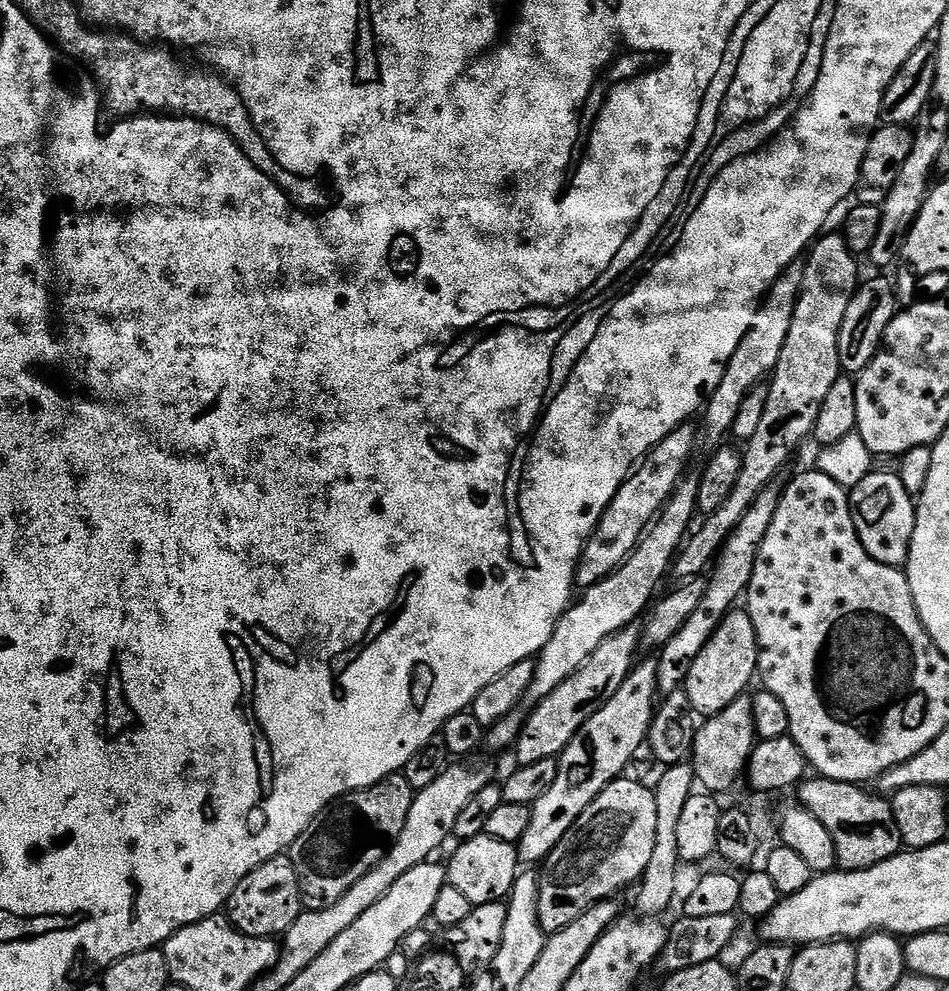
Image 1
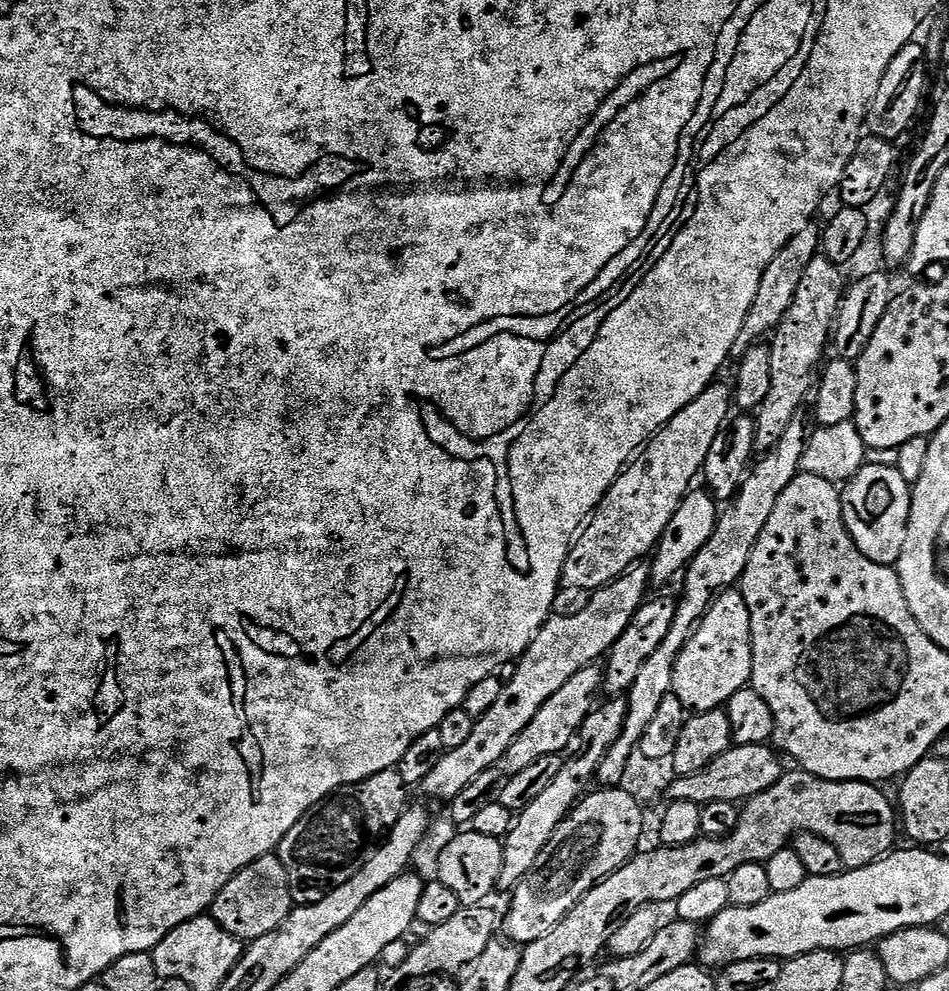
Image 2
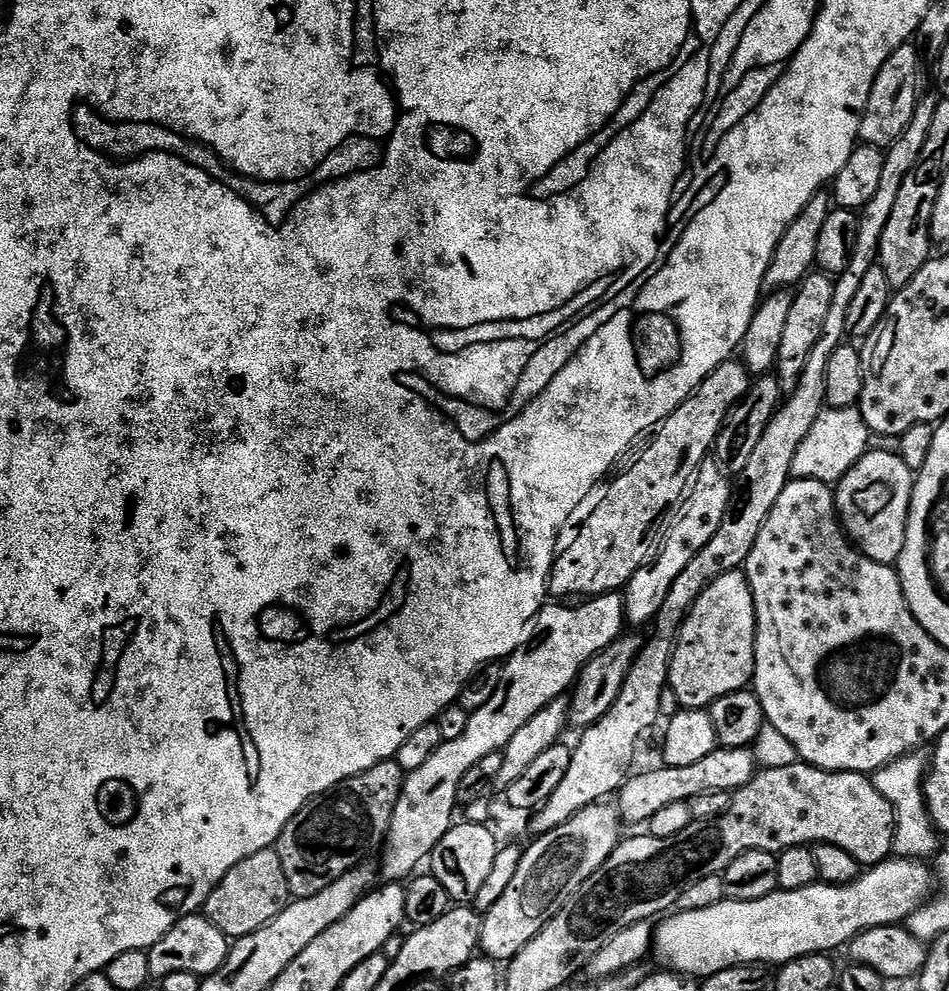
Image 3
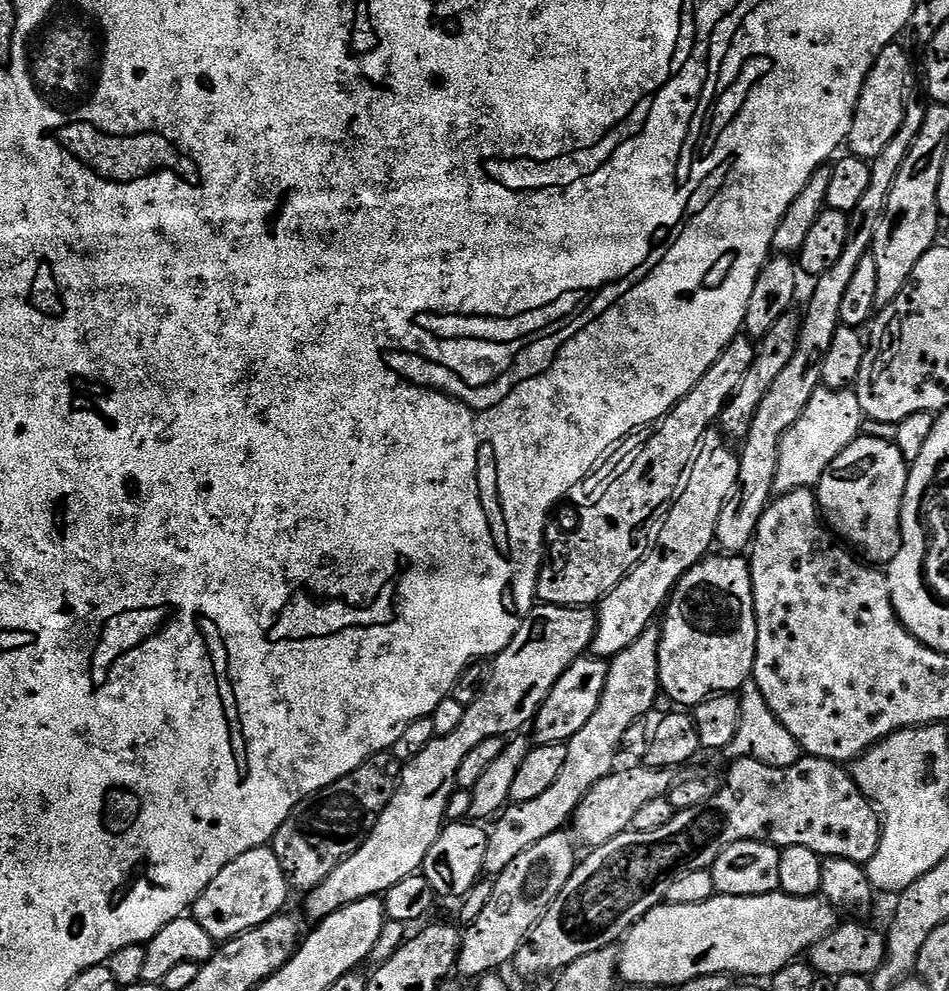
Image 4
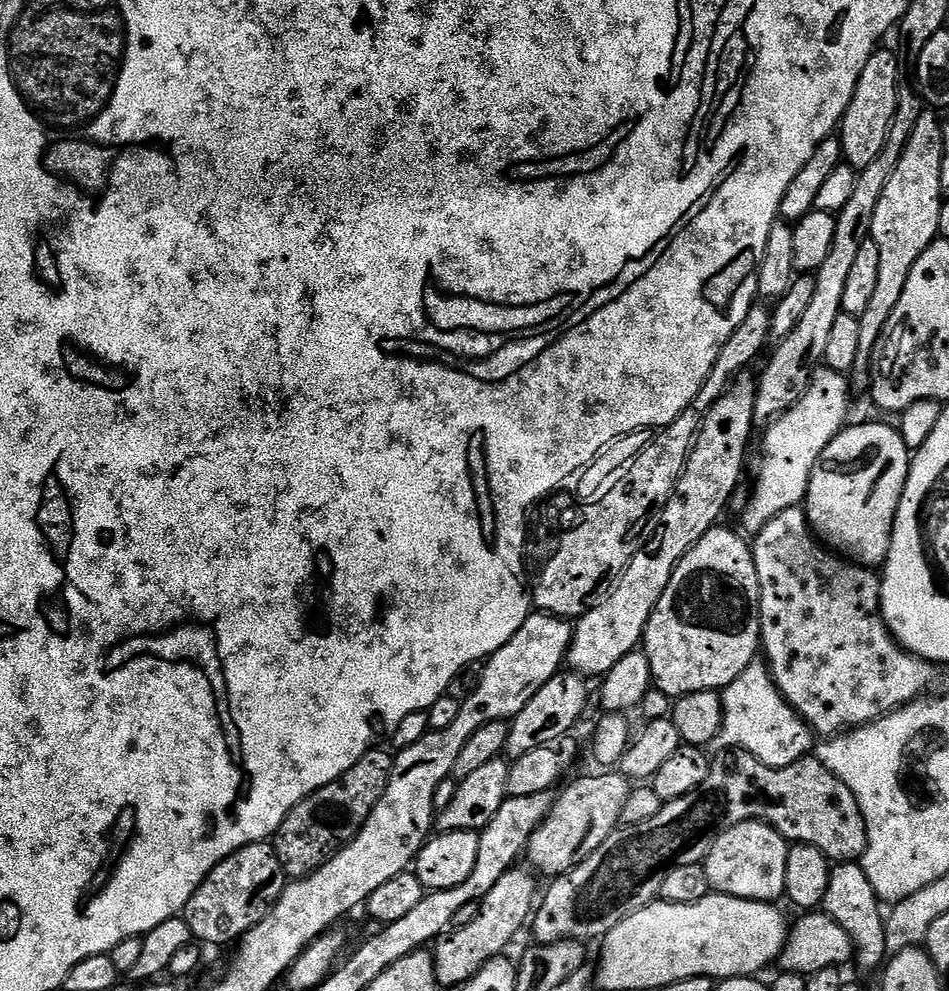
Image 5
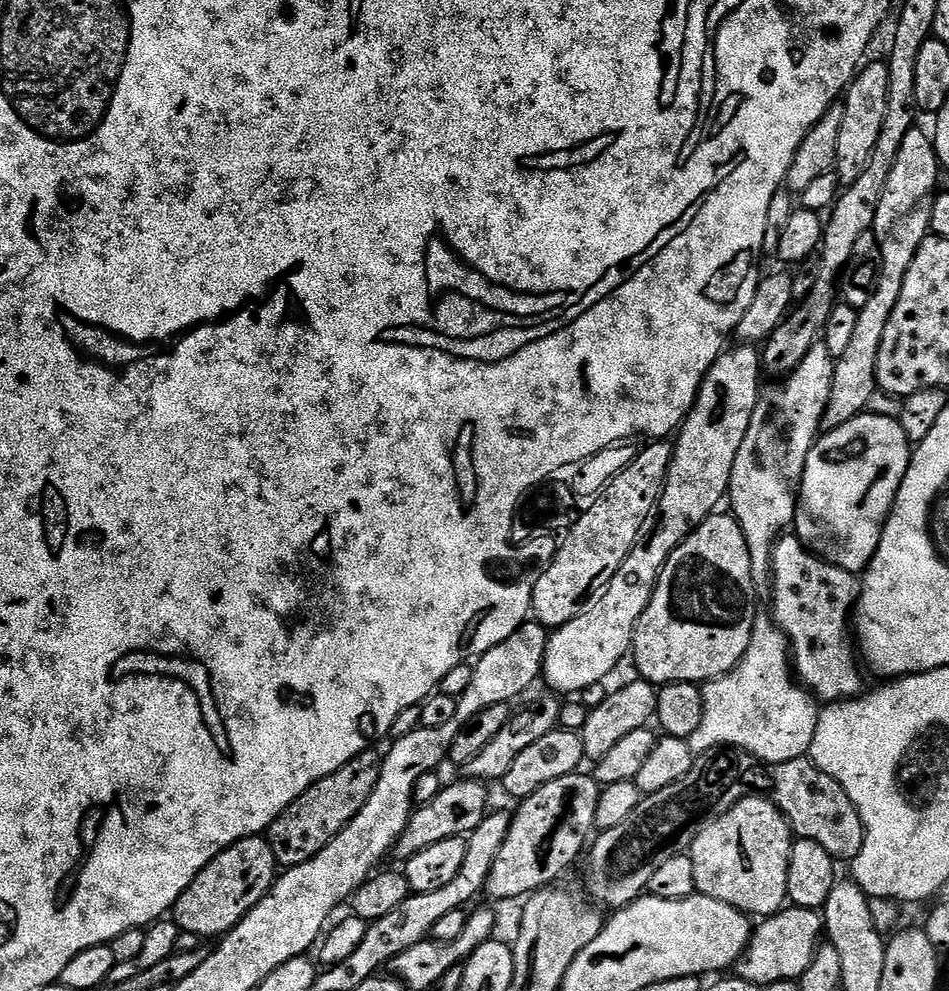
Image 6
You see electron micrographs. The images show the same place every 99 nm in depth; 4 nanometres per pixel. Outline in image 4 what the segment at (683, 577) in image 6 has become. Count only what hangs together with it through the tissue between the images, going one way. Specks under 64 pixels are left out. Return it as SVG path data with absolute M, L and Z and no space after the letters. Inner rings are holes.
M709 554L700 560L676 584L676 589L668 598L668 603L662 612L664 624L660 634L660 649L658 650L658 674L660 675L660 690L673 699L676 706L695 706L708 697L717 694L736 694L745 684L752 680L752 667L756 661L756 643L758 642L758 626L756 625L756 611L754 610L754 594L752 593L752 565L740 554Z

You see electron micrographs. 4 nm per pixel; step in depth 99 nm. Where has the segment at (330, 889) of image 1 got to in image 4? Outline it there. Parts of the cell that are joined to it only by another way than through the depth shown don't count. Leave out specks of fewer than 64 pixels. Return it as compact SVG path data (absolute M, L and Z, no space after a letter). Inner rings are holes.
M391 750L374 754L366 762L362 762L362 766L350 770L350 774L338 778L338 782L318 790L313 796L307 796L290 814L290 818L282 822L282 826L272 837L270 846L274 854L278 854L278 863L282 866L282 874L286 874L289 889L296 891L297 888L301 894L311 892L340 865L340 861L357 852L374 830L378 818L382 818L382 810L386 810L390 798L394 798L401 767L402 761L394 758Z

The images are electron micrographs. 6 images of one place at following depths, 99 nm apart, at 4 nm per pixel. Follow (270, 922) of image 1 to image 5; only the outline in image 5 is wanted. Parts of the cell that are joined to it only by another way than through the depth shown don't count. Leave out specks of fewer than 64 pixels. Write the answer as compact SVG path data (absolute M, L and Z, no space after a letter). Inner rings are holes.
M268 842L251 844L230 854L230 858L226 858L218 866L214 866L212 873L202 882L202 886L198 886L198 890L194 890L190 902L183 910L182 918L188 923L193 937L201 945L228 944L231 940L239 941L255 924L262 922L262 918L266 918L266 914L284 892L285 883L286 877L282 870L282 862L278 862L275 847Z

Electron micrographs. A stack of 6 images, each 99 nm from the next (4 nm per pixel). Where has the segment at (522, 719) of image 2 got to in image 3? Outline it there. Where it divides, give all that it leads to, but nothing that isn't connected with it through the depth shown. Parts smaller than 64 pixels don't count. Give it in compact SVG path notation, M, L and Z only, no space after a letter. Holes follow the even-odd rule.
M619 591L605 592L603 596L594 596L585 599L577 608L567 608L567 603L564 602L548 602L541 608L540 613L536 616L536 619L532 621L532 627L530 629L530 635L527 637L525 643L520 647L513 650L512 655L507 657L503 661L500 669L500 681L498 682L498 690L494 690L494 694L490 697L490 702L486 702L486 706L480 707L478 710L474 710L469 715L466 722L466 734L462 734L458 738L453 740L445 740L444 743L438 746L438 750L434 750L434 754L430 754L430 759L422 766L418 766L418 770L407 773L404 778L404 789L402 794L398 798L398 806L394 806L394 818L390 822L390 830L388 831L388 839L383 845L382 853L384 852L384 872L382 868L382 876L385 881L388 882L404 882L409 879L417 871L416 868L420 863L427 861L432 855L432 851L438 846L438 842L442 842L442 838L452 828L454 823L454 817L452 817L452 811L458 808L456 802L456 795L458 794L458 782L462 782L463 776L466 774L466 770L471 770L479 762L481 758L487 758L489 754L495 752L503 752L504 748L510 742L510 738L514 738L514 734L518 734L518 730L522 730L522 726L526 726L526 722L530 722L530 718L534 718L534 714L538 714L538 710L542 710L550 702L561 699L575 685L576 677L579 676L583 668L593 660L602 650L606 650L611 646L615 640L622 635L623 627L625 627L626 621L624 619L624 597Z

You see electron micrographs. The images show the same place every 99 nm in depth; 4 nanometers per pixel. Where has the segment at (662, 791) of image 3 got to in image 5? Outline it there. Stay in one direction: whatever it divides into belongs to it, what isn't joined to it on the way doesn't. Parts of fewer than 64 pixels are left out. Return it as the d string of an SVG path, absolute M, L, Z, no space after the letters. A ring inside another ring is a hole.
M615 775L584 776L581 780L574 781L561 796L555 797L550 814L540 823L538 830L534 830L526 849L526 860L533 864L531 867L541 877L544 875L548 876L547 878L555 878L572 871L577 864L580 864L590 854L594 854L594 850L598 850L598 846L602 846L602 842L606 842L606 838L611 832L616 831L620 824L622 806L626 806L626 798L632 793L633 785L627 776Z

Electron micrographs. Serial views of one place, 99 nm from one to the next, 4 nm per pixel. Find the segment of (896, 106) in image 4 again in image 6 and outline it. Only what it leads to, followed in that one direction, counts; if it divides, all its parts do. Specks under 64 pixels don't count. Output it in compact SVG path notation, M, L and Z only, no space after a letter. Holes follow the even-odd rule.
M865 63L842 97L842 135L838 137L838 158L834 169L841 185L858 182L858 178L866 174L874 146L878 146L878 138L882 135L882 122L886 122L886 106L890 106L890 74L887 63Z

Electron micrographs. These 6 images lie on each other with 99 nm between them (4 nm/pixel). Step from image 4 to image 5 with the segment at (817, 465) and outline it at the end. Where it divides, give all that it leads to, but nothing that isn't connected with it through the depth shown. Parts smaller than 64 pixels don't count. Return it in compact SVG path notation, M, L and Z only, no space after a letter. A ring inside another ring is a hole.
M821 366L813 372L812 381L800 401L763 429L764 441L760 444L760 461L756 464L756 485L751 485L748 504L742 513L745 533L757 534L775 516L782 514L782 510L803 505L812 471L822 450L826 450L826 446L830 446L849 423L848 392L850 380L845 373Z

